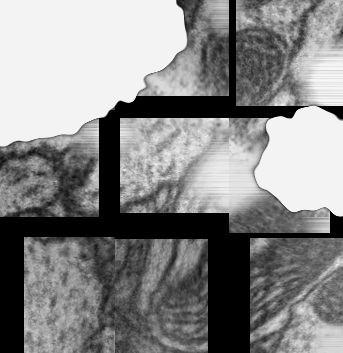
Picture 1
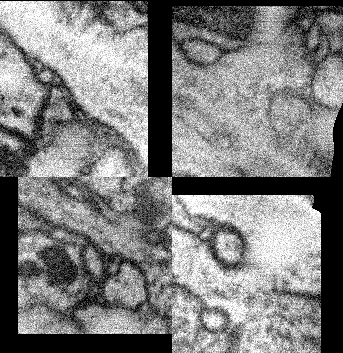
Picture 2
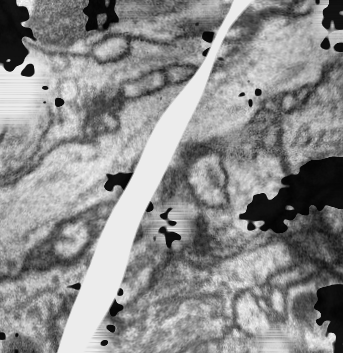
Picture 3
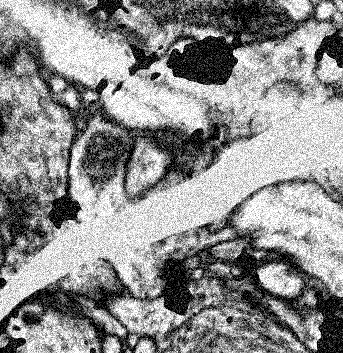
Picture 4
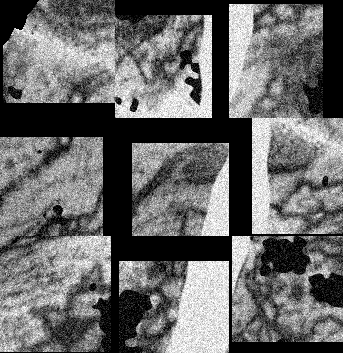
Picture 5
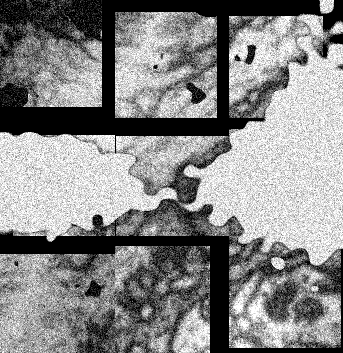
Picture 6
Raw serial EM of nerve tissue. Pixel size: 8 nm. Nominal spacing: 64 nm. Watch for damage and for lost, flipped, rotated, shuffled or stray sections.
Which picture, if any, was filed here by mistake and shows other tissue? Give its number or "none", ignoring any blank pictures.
1

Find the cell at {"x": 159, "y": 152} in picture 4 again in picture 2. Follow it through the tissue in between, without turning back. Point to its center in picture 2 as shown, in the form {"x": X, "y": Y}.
{"x": 110, "y": 174}

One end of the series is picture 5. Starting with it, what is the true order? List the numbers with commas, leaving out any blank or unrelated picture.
5, 6, 2, 3, 4

